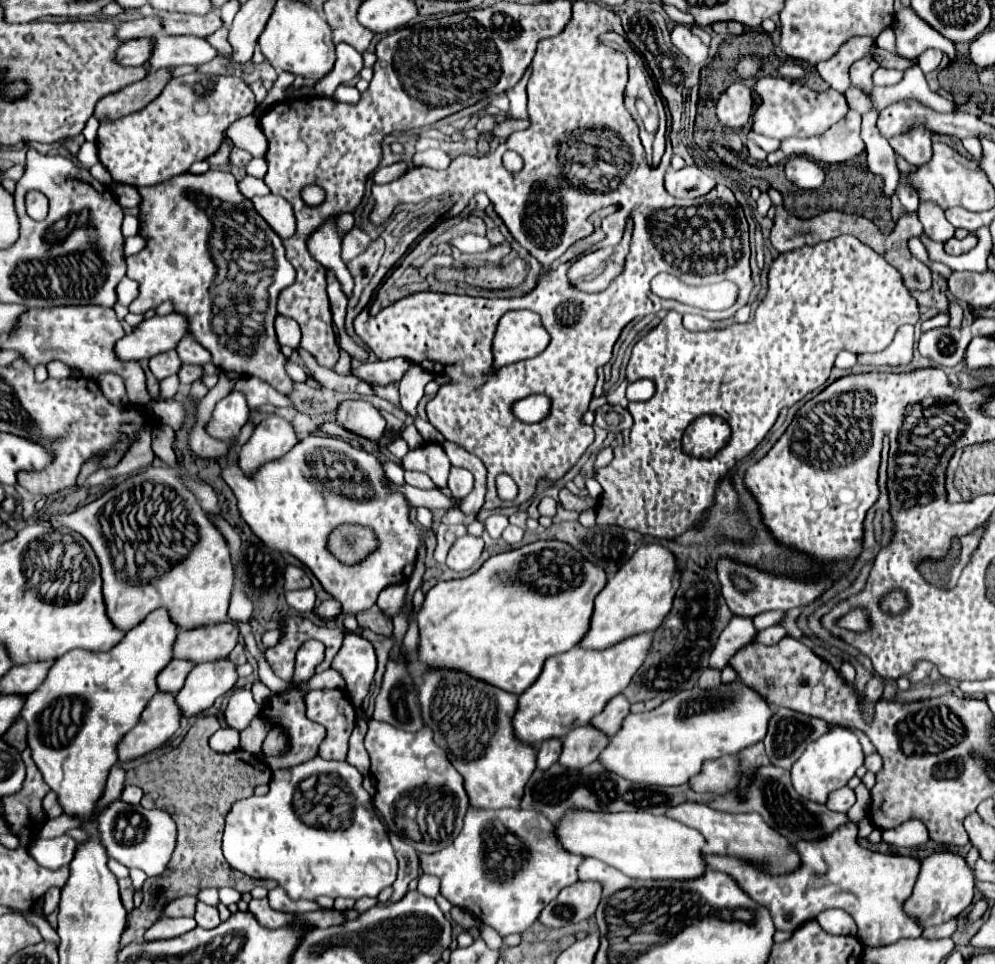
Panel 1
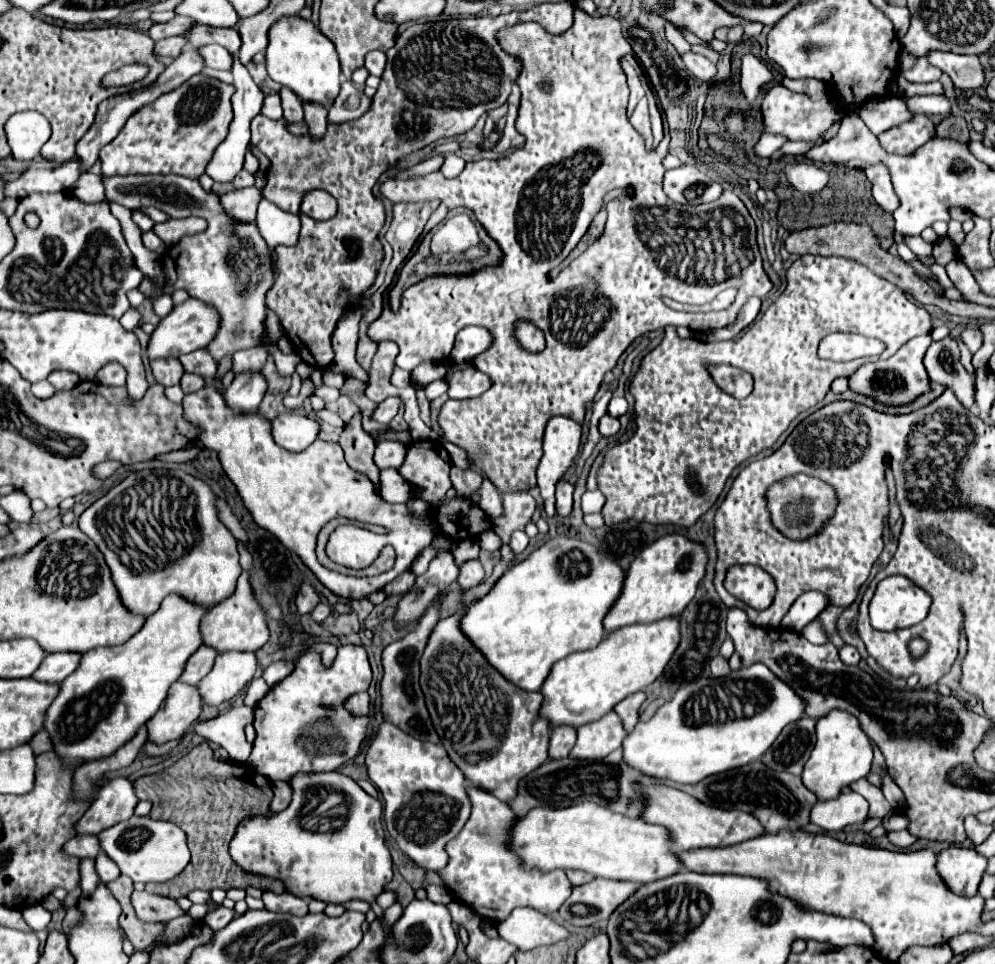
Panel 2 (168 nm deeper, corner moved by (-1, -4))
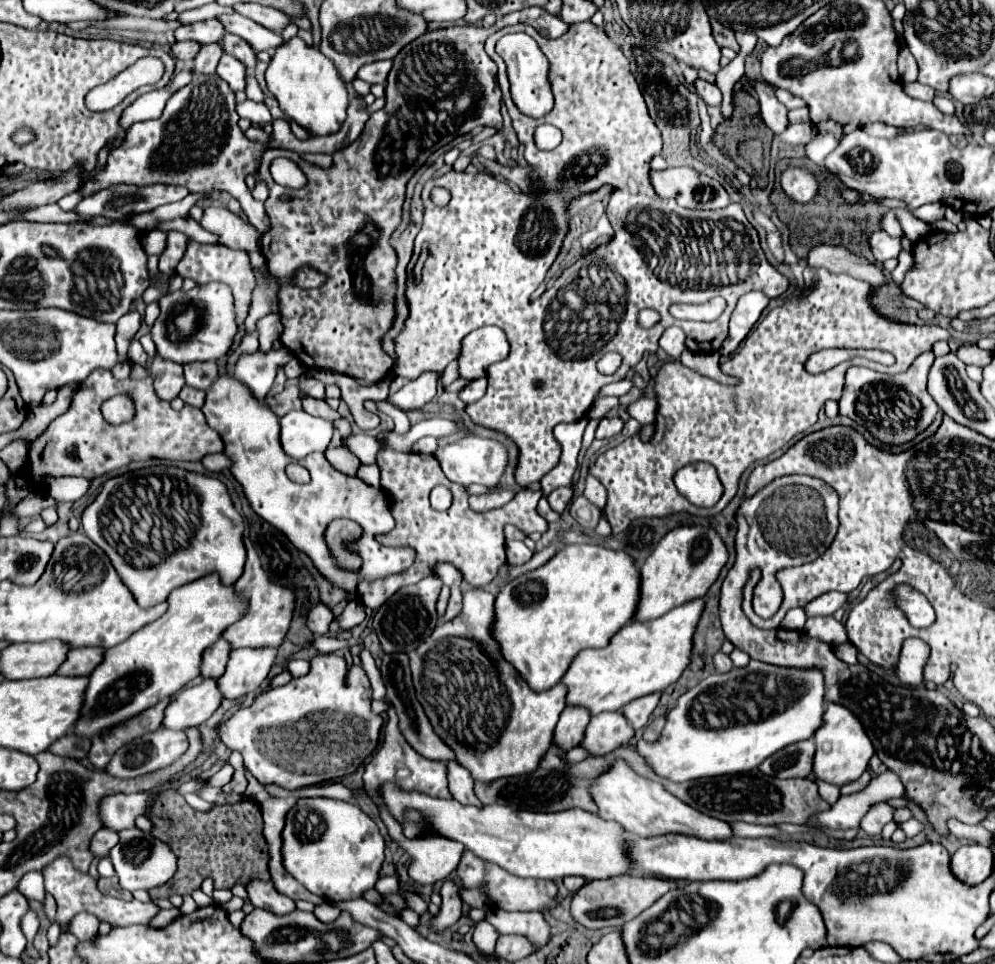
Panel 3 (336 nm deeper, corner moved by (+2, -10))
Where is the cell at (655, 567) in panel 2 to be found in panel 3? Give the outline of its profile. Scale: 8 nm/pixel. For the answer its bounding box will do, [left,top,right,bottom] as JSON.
[636,526,728,620]

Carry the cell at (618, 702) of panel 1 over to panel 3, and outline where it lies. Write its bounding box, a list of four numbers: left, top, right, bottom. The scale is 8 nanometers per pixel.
[624,692,660,730]

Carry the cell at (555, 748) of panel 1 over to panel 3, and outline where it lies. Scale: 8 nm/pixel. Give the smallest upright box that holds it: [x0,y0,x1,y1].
[554,706,590,750]

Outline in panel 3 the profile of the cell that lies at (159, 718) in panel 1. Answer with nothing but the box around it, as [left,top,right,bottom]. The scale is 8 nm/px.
[164,676,222,730]

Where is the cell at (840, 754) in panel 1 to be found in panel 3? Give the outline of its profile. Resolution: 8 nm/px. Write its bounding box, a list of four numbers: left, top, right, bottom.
[814,702,874,786]

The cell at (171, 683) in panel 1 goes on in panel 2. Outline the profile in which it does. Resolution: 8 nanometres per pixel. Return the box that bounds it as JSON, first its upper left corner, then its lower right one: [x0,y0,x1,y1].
[179,646,217,686]

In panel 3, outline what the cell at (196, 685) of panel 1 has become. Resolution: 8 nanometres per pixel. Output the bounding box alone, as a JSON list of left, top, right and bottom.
[218,648,278,700]

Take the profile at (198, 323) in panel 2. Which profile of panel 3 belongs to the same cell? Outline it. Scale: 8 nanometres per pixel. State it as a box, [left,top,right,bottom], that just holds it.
[150,282,238,364]

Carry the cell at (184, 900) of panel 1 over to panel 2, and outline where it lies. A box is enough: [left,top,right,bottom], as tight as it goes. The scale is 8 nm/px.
[131,892,185,922]

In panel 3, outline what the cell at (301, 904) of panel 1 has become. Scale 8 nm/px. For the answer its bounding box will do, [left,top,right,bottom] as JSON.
[246,880,296,914]

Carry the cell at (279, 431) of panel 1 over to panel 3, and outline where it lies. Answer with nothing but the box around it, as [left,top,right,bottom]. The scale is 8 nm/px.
[280,412,334,460]

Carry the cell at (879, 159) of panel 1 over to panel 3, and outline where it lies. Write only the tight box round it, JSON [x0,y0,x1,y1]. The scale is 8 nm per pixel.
[896,210,930,242]

